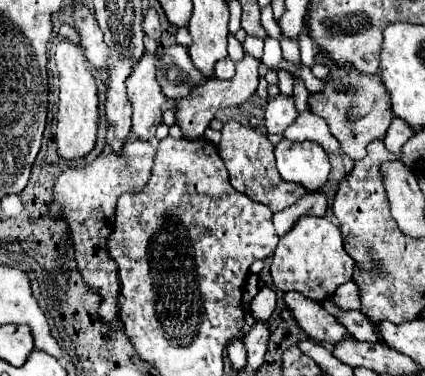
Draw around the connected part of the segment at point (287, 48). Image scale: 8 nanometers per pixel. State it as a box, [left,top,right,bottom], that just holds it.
[280,37,300,63]

